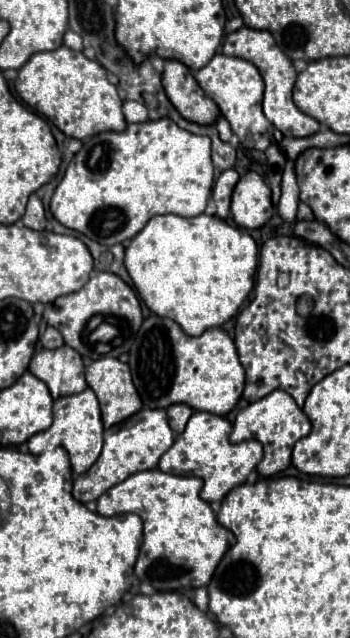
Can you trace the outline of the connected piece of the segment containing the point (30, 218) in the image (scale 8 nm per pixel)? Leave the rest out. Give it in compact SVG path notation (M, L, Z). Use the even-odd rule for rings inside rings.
M31 194L29 204L27 204L27 212L21 220L31 230L45 230L45 210L43 210L41 200L35 194Z

